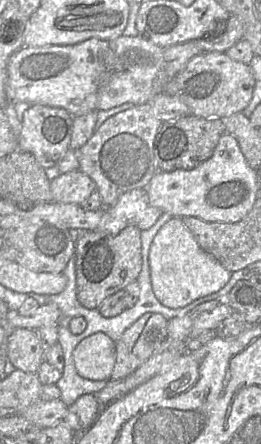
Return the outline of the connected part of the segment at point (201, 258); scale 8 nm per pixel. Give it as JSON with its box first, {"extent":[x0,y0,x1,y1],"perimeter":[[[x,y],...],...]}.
{"extent":[149,217,231,309],"perimeter":[[[172,217],[155,235],[149,249],[149,266],[155,297],[163,306],[172,309],[218,291],[231,276],[230,271],[198,245],[180,217]]]}

